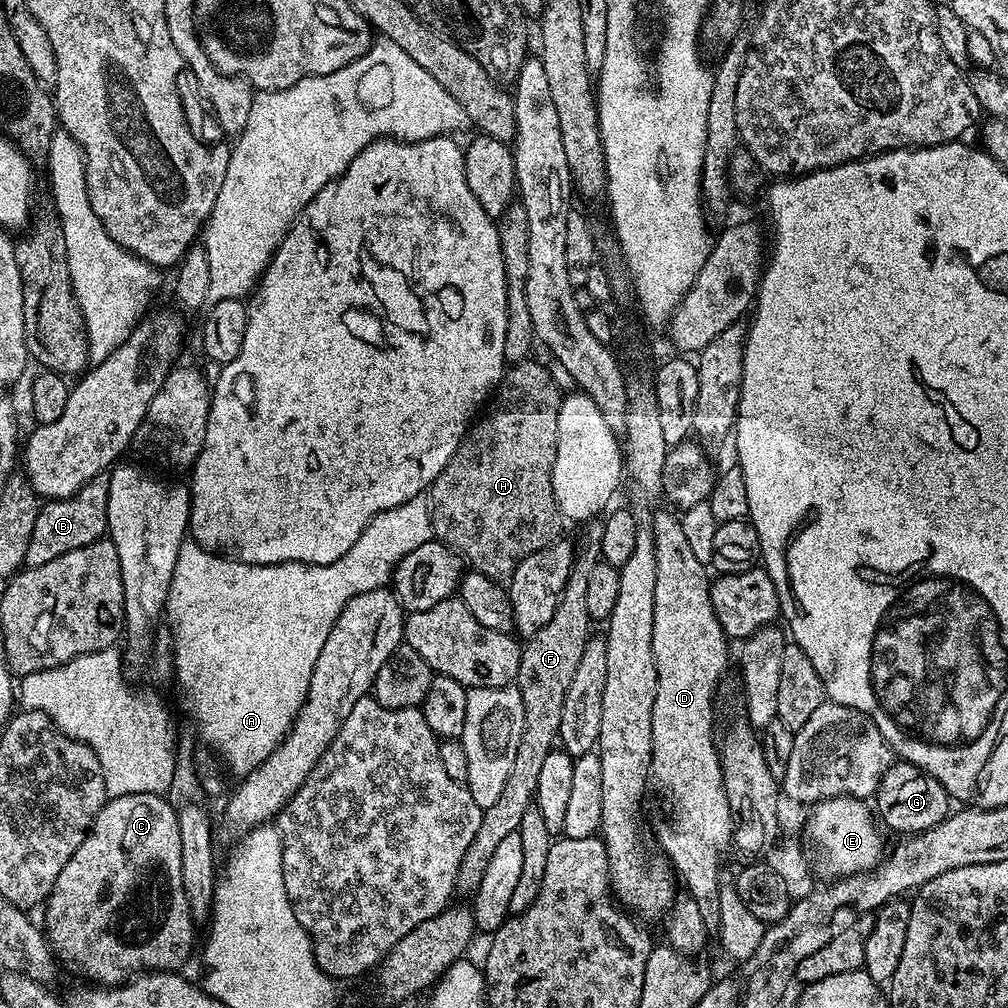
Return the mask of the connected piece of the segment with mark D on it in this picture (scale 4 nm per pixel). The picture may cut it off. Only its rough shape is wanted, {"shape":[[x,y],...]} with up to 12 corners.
{"shape":[[651,513],[658,845],[709,933],[732,843],[714,731],[728,647],[709,569]]}

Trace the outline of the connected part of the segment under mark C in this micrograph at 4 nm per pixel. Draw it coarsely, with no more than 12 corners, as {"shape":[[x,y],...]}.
{"shape":[[108,798],[43,905],[96,986],[183,969],[177,809]]}

